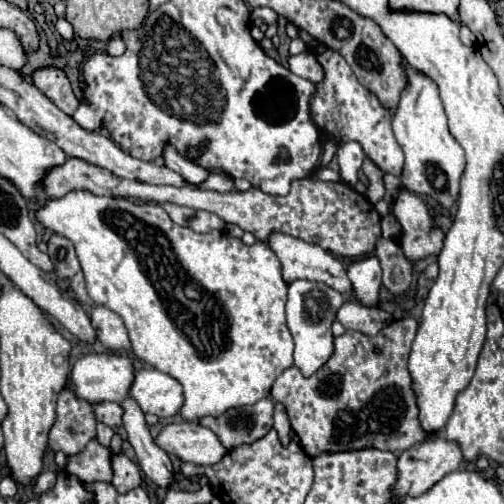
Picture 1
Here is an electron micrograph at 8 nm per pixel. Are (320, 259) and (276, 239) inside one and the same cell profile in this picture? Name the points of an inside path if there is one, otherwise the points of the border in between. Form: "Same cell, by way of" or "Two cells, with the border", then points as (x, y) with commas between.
Same cell, by way of (298, 250)

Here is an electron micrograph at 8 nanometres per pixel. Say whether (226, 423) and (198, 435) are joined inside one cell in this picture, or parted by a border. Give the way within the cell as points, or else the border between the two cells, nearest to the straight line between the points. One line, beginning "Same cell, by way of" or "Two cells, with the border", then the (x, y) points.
Two cells, with the border (198, 423), (215, 432), (221, 444), (228, 451)

